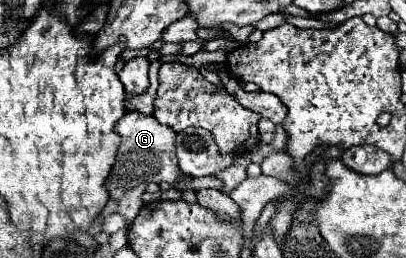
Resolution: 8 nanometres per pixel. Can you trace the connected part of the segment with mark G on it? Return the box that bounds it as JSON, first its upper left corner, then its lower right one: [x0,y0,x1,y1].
[105,112,181,224]

